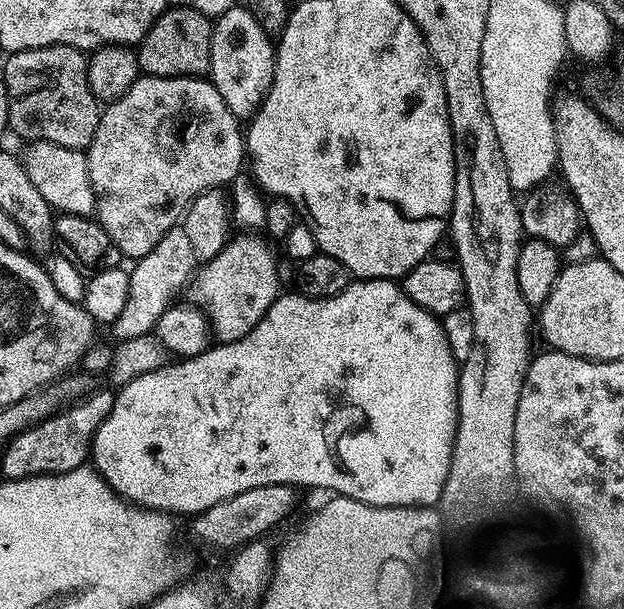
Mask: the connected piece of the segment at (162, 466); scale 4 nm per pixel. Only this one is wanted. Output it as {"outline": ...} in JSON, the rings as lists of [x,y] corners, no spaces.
{"outline":[[[390,278],[355,279],[343,292],[332,298],[293,295],[279,295],[264,318],[260,318],[260,322],[256,322],[256,326],[244,334],[244,338],[227,344],[215,343],[198,356],[187,356],[177,362],[165,364],[160,370],[152,370],[152,374],[140,374],[140,378],[132,378],[132,382],[117,389],[112,414],[108,414],[108,418],[104,418],[96,430],[89,454],[94,471],[106,480],[107,486],[117,496],[121,496],[127,504],[163,514],[197,514],[244,490],[273,484],[289,484],[299,489],[331,488],[331,493],[377,508],[429,508],[441,501],[444,482],[448,482],[448,470],[458,429],[460,367],[448,346],[448,340],[444,338],[441,319],[433,312],[416,306],[416,302],[412,302],[412,298],[408,298]]]}

